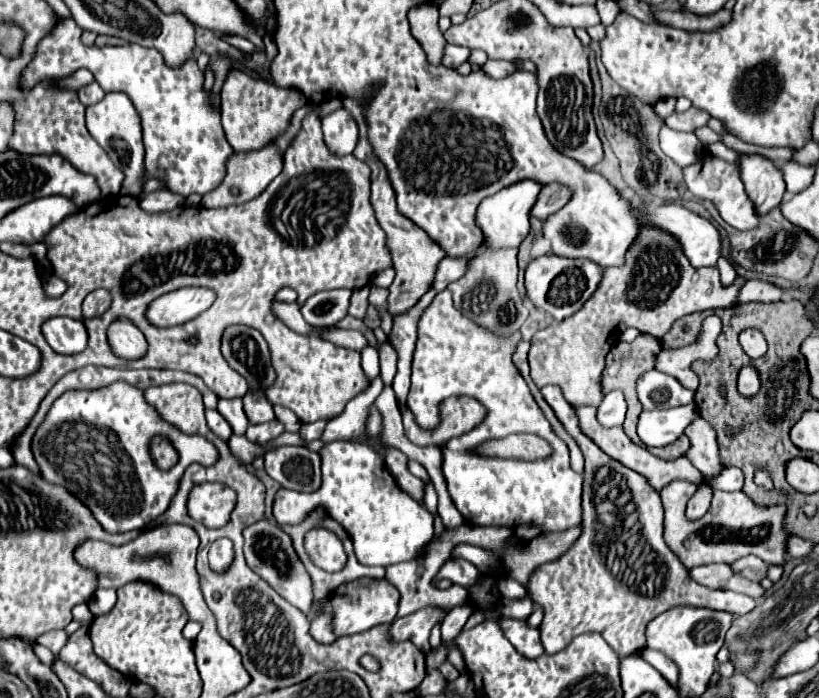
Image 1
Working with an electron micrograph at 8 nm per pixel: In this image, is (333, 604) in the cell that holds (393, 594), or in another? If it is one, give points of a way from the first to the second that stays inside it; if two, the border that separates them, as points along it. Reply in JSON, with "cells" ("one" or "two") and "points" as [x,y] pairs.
{"cells":"one","points":[[349,610]]}

